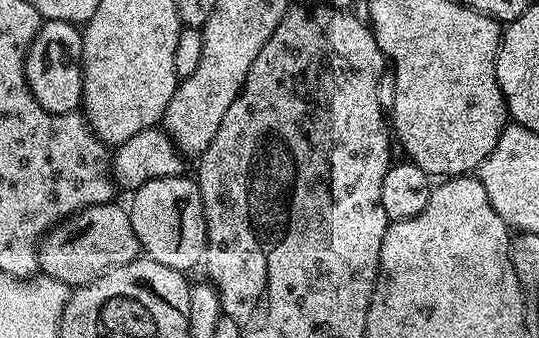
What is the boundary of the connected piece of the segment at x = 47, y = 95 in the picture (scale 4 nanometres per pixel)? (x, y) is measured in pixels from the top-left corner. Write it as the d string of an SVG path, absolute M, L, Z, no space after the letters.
M44 20L27 52L25 79L41 107L50 113L73 113L83 103L83 35L78 24Z

